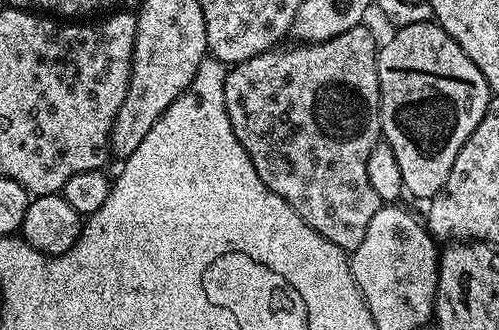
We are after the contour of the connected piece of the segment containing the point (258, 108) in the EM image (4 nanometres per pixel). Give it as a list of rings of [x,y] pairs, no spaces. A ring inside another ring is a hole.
[[[361,25],[354,29],[346,29],[346,33],[338,33],[338,37],[330,37],[330,41],[292,46],[296,47],[290,48],[289,51],[280,51],[281,49],[263,51],[258,57],[250,57],[246,61],[235,64],[229,70],[226,77],[226,113],[230,117],[234,137],[238,137],[242,149],[246,149],[254,169],[258,169],[258,177],[262,177],[265,185],[274,193],[278,193],[278,197],[282,197],[282,201],[286,201],[286,205],[290,205],[290,209],[294,209],[294,213],[298,213],[298,217],[302,217],[302,221],[306,221],[306,225],[310,225],[310,229],[322,233],[322,237],[326,237],[326,241],[334,241],[334,245],[341,247],[345,253],[350,253],[354,249],[358,249],[362,237],[366,237],[366,225],[370,225],[374,213],[378,213],[378,209],[382,205],[378,193],[374,193],[374,188],[370,186],[370,177],[366,177],[366,157],[370,157],[370,149],[374,149],[374,145],[382,135],[380,82],[376,68],[378,42],[376,43],[368,25]]]

